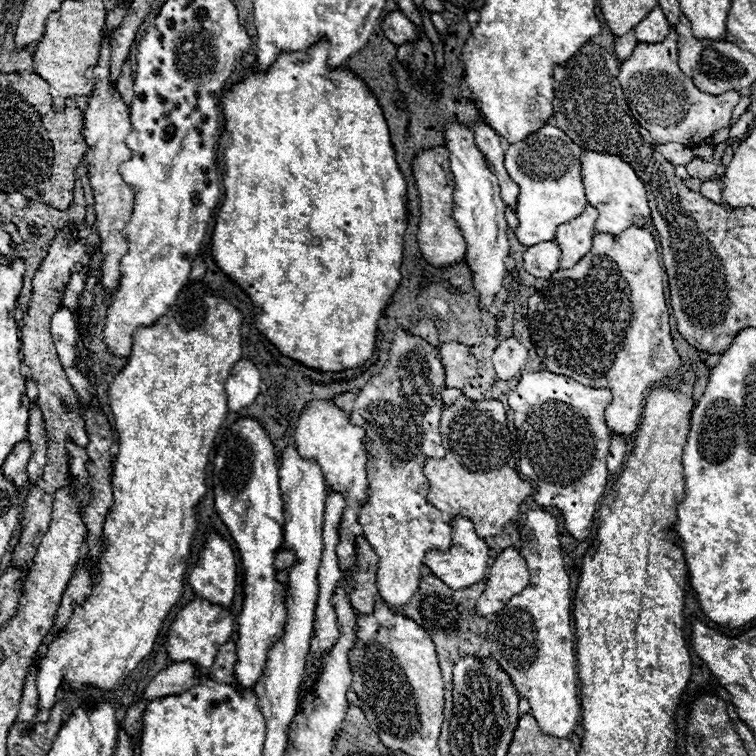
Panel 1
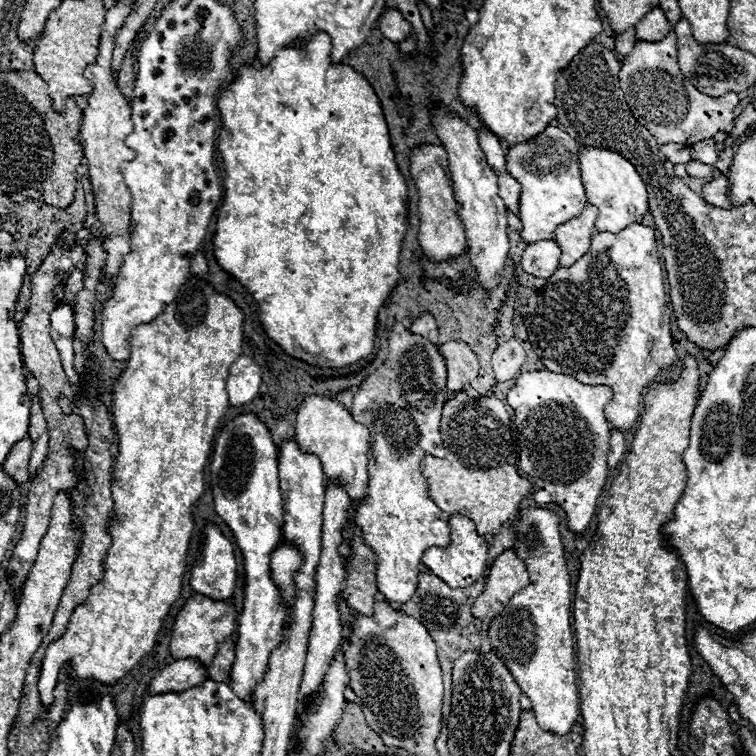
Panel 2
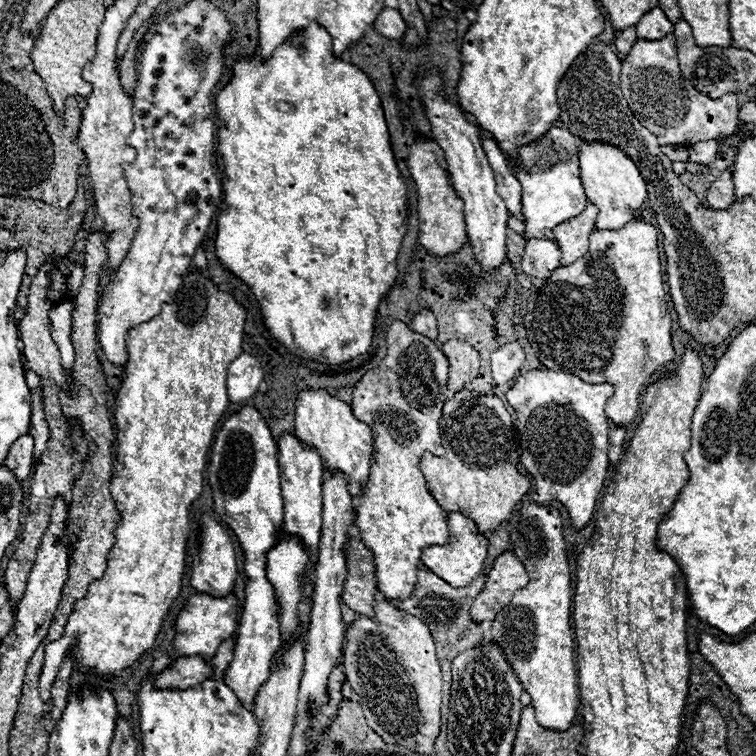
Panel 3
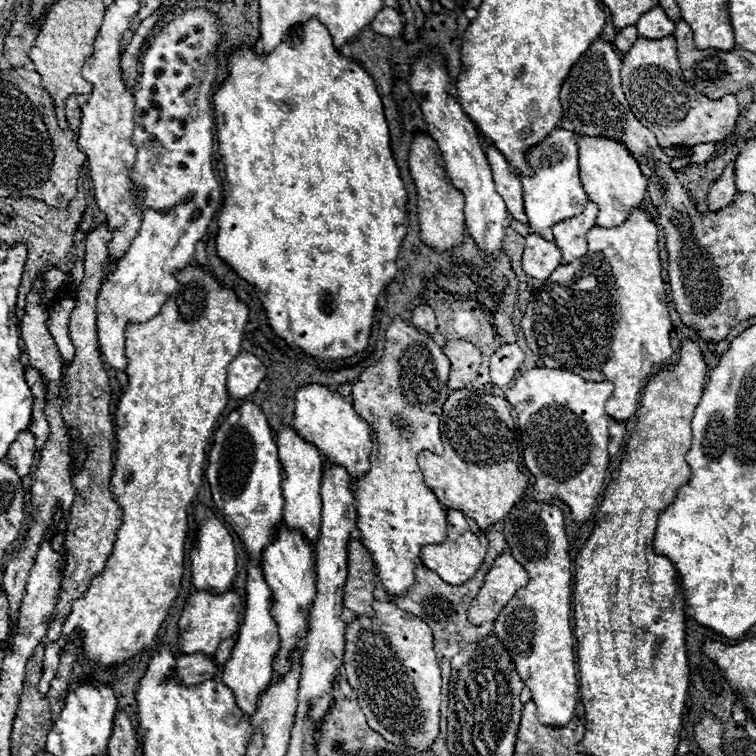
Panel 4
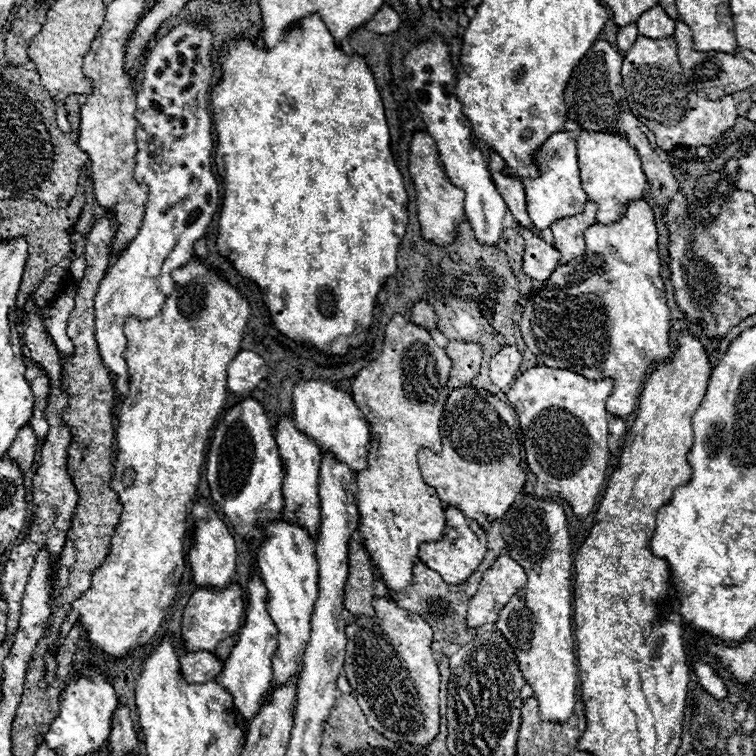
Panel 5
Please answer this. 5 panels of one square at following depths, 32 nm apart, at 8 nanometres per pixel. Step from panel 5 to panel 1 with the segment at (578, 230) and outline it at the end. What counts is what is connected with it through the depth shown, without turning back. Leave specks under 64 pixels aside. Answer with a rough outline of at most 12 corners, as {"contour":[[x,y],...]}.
{"contour":[[598,210],[560,224],[554,240],[560,268],[572,268],[590,252]]}

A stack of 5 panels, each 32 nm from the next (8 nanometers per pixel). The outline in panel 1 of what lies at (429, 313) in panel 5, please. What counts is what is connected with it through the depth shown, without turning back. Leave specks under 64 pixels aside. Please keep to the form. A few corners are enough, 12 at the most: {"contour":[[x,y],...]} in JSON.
{"contour":[[422,318],[410,328],[414,336],[424,336],[432,346],[440,346],[432,318]]}

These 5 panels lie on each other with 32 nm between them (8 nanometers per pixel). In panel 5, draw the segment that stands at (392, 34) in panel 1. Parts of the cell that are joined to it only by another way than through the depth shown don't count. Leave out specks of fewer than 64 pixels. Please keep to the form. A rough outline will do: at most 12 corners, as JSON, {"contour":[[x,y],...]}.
{"contour":[[390,6],[372,16],[364,26],[372,32],[392,34],[400,26]]}

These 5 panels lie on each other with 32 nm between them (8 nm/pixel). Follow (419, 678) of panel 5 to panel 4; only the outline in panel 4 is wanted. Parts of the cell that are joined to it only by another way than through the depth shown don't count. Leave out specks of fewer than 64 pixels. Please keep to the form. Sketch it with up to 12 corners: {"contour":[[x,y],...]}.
{"contour":[[394,602],[346,626],[344,676],[372,730],[428,750],[430,626]]}

